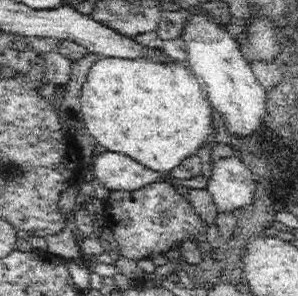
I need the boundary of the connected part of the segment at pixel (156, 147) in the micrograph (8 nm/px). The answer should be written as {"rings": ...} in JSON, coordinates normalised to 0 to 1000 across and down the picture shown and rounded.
{"rings":[[[463,186],[460,196],[342,189],[295,236],[289,270],[275,287],[268,345],[282,382],[285,426],[292,426],[295,446],[326,466],[332,486],[346,486],[359,507],[379,507],[379,514],[419,514],[419,520],[446,527],[460,547],[500,568],[537,574],[554,598],[560,574],[587,568],[617,534],[658,520],[658,510],[681,493],[685,476],[701,470],[698,453],[711,436],[711,355],[698,341],[698,314],[688,307],[688,297],[668,287],[661,260],[624,209],[594,209],[577,199],[513,196],[503,186]]]}

